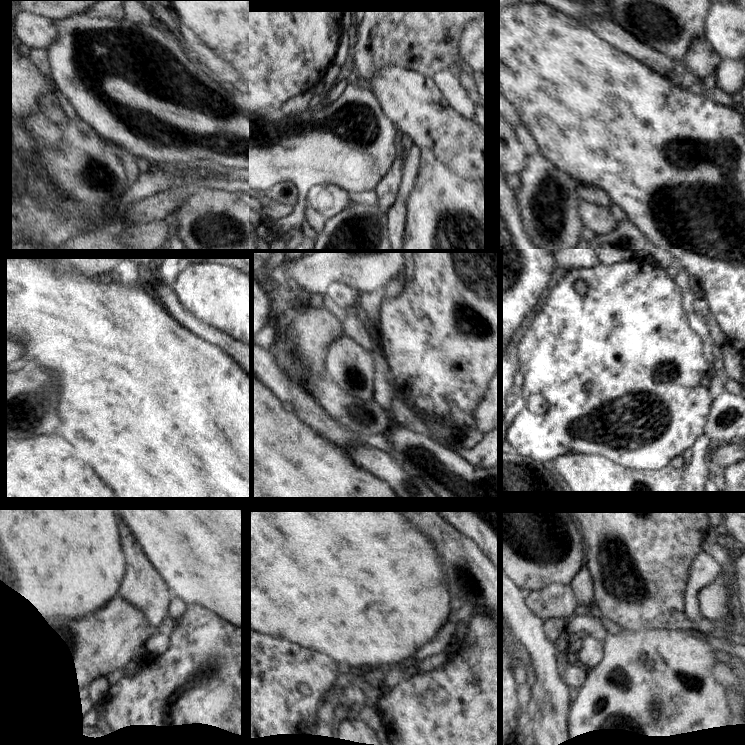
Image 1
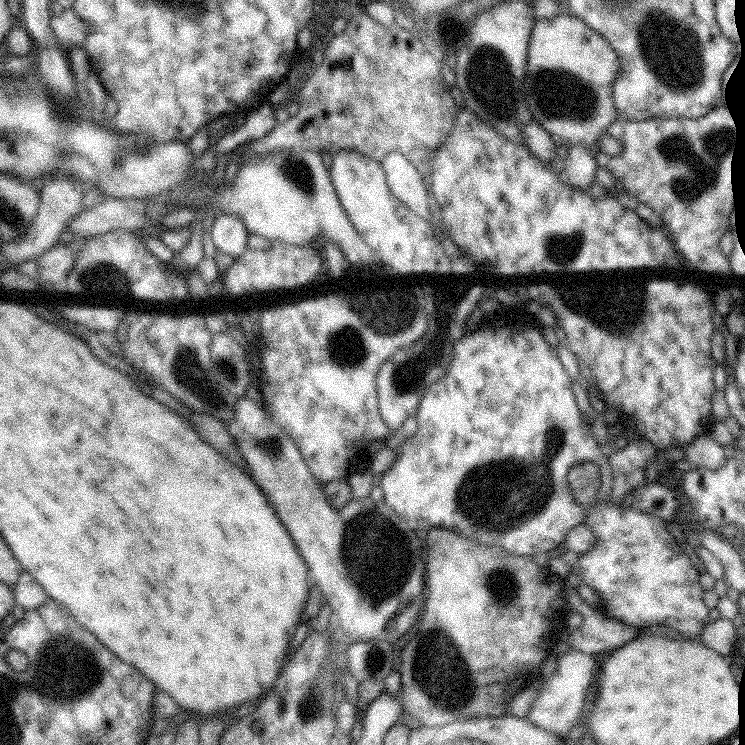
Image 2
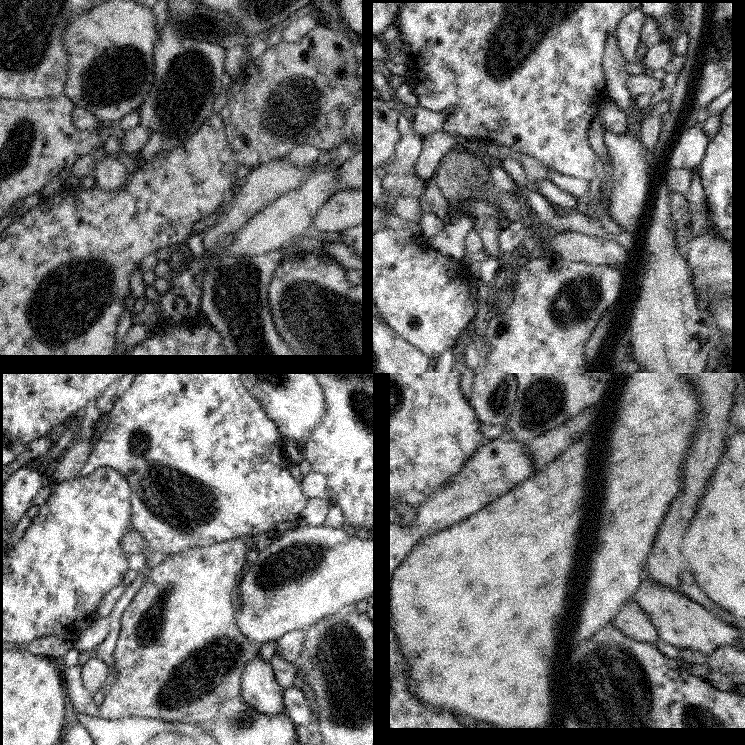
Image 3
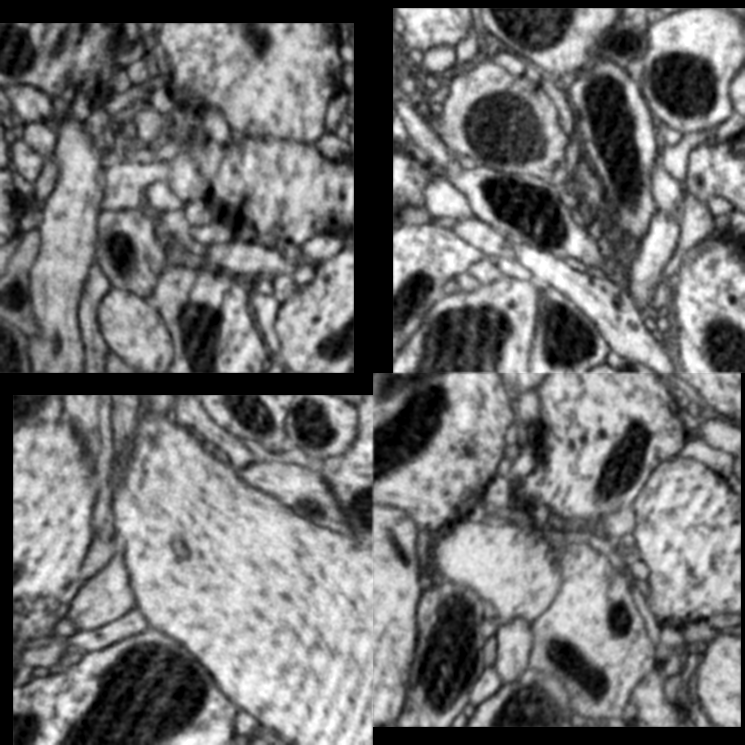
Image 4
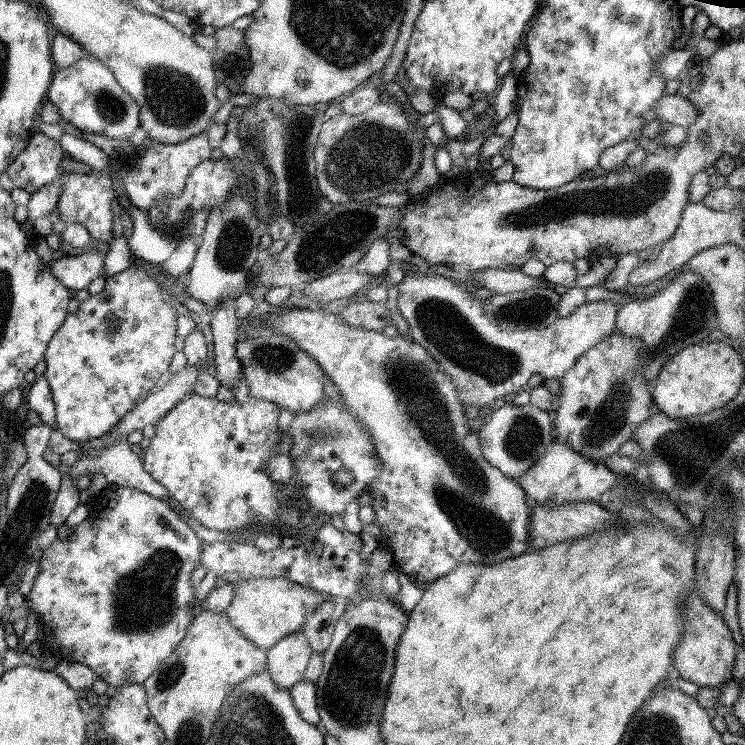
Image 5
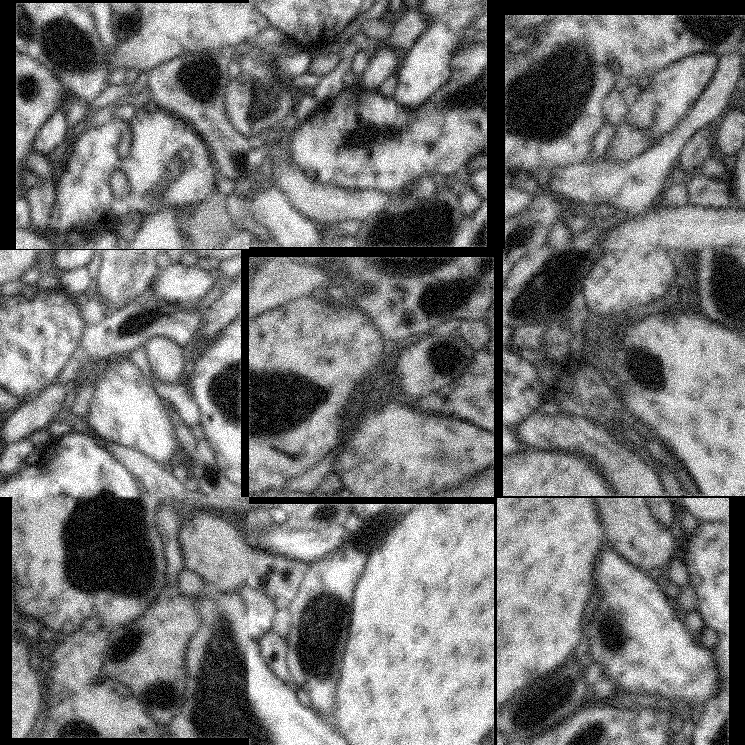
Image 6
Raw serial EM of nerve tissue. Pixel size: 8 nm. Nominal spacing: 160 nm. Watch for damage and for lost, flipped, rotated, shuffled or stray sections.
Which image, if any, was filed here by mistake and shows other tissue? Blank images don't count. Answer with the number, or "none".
none

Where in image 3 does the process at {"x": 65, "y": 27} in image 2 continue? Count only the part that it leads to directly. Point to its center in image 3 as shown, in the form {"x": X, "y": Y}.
{"x": 613, "y": 64}

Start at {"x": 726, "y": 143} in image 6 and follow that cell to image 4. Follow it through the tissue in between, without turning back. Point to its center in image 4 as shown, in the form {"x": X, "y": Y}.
{"x": 28, "y": 162}

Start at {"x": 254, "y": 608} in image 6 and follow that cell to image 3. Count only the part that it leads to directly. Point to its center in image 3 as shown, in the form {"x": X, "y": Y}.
{"x": 258, "y": 689}

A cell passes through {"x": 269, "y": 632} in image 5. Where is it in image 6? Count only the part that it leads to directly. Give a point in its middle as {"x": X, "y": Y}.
{"x": 213, "y": 549}

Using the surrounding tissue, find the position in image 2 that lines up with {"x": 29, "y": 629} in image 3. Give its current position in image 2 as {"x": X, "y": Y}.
{"x": 663, "y": 625}

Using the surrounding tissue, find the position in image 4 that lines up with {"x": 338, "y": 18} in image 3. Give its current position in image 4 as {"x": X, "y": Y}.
{"x": 463, "y": 38}

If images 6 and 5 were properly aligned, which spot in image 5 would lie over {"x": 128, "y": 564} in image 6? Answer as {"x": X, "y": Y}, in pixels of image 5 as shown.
{"x": 166, "y": 618}

